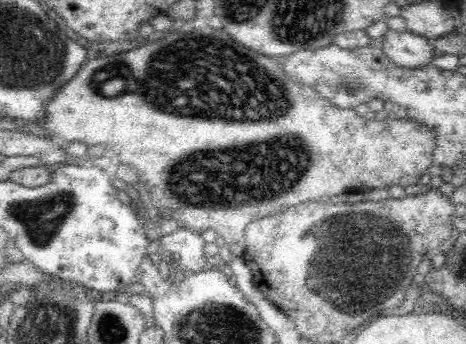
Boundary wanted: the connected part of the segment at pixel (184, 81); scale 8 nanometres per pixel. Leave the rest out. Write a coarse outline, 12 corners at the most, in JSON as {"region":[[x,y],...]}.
{"region":[[199,23],[91,57],[36,124],[218,232],[431,167]]}

